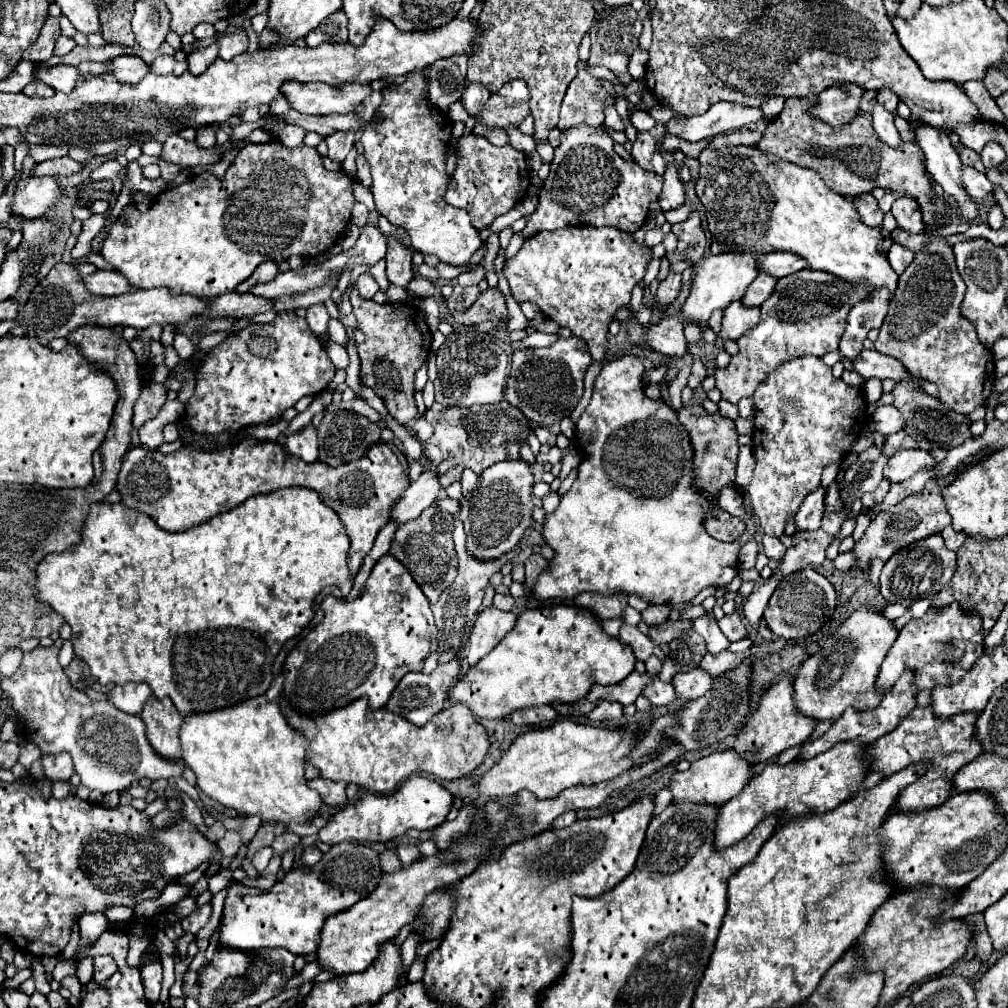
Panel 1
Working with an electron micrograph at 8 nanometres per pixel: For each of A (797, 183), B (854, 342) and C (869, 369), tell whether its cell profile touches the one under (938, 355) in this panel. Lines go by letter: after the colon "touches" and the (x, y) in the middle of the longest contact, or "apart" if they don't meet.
A: touches (897, 284)
B: touches (886, 311)
C: touches (896, 358)

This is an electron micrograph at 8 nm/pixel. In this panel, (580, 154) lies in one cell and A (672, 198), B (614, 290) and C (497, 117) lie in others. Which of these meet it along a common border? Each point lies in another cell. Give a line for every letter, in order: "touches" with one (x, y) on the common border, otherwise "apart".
A: touches (661, 188)
B: touches (580, 225)
C: apart

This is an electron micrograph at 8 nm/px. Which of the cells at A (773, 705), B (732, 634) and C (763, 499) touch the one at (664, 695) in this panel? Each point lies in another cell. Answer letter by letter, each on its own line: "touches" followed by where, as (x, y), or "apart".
A: apart
B: apart
C: apart

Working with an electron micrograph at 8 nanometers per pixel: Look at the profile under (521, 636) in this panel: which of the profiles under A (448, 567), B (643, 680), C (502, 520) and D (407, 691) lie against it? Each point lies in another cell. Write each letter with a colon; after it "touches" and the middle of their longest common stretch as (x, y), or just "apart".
A: apart
B: touches (608, 685)
C: apart
D: touches (451, 688)

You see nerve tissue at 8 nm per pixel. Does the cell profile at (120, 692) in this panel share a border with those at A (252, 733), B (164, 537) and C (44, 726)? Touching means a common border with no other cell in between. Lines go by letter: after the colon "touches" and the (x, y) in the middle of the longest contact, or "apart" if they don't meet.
A: apart
B: touches (136, 682)
C: touches (120, 709)

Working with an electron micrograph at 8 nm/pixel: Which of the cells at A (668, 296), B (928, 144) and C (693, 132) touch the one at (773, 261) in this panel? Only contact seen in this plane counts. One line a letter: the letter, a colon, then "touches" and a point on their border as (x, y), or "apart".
A: apart
B: apart
C: apart

